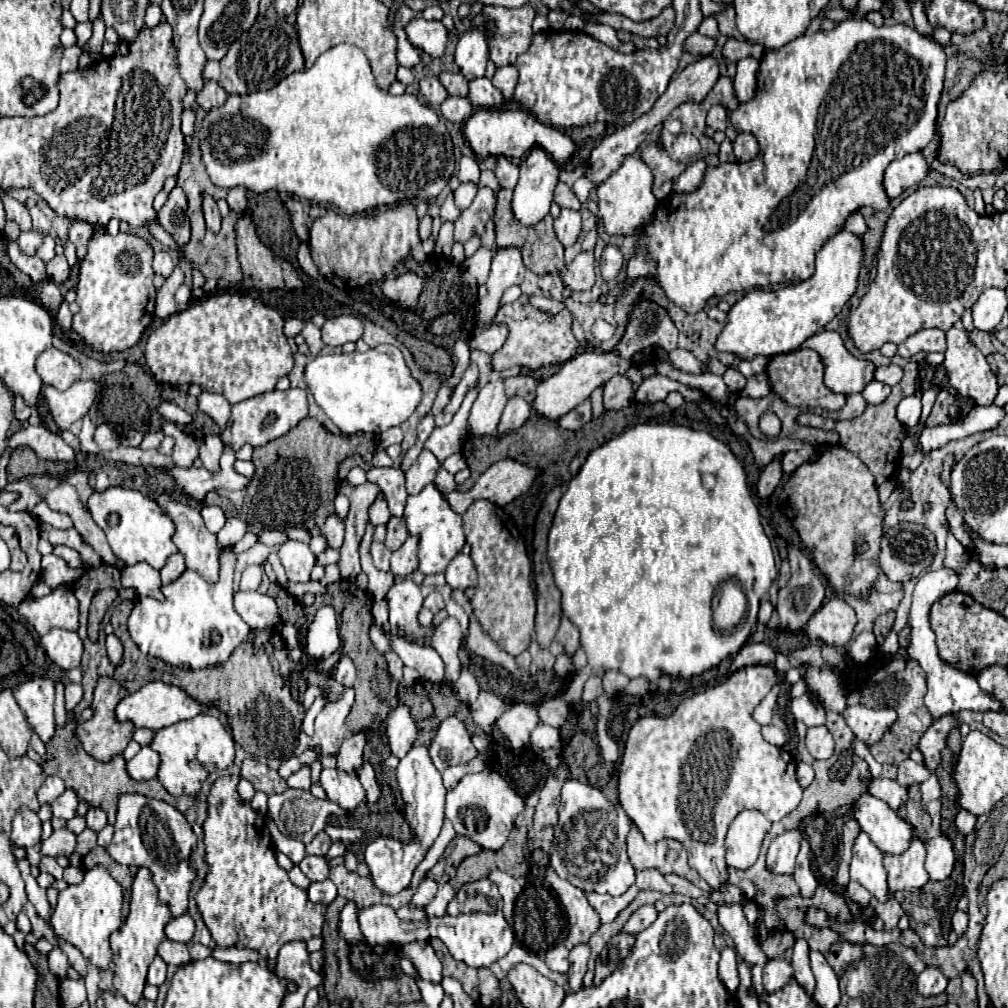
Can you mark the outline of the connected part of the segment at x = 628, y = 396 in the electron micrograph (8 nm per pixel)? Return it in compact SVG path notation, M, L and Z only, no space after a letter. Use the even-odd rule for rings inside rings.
M616 374L612 376L606 386L604 386L604 406L606 410L620 410L620 408L626 408L634 398L634 388L632 388L632 382L622 376L622 374Z

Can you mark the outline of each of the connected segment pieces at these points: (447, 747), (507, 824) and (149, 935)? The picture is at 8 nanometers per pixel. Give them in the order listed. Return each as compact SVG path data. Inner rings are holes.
M450 716L440 724L438 734L428 750L438 770L446 770L448 766L470 762L478 754L478 750L470 740L470 734L456 716Z
M494 770L466 774L454 790L446 796L446 818L454 824L460 836L468 836L486 850L500 850L514 828L514 820L524 812L524 798L518 796L510 784Z
M140 868L134 884L132 884L132 900L130 900L130 914L124 926L110 936L110 948L114 954L114 988L122 994L130 1004L138 1004L142 998L142 990L146 984L146 972L156 956L158 944L166 938L164 926L170 922L168 906L160 906L156 898L156 886L152 886L152 876L148 870Z

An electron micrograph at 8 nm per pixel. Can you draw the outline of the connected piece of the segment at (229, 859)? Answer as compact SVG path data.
M240 776L220 778L210 790L210 810L202 824L210 874L196 894L196 902L220 948L252 948L272 964L284 944L322 934L326 906L310 902L306 890L294 886L288 872L276 864L264 816L254 812L250 804L238 802L238 780Z

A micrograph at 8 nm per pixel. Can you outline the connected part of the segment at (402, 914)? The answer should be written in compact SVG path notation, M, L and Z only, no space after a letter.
M406 906L406 910L396 910L396 914L398 914L398 918L412 920L412 922L428 918L428 914L424 912L424 908L416 908L416 906Z

